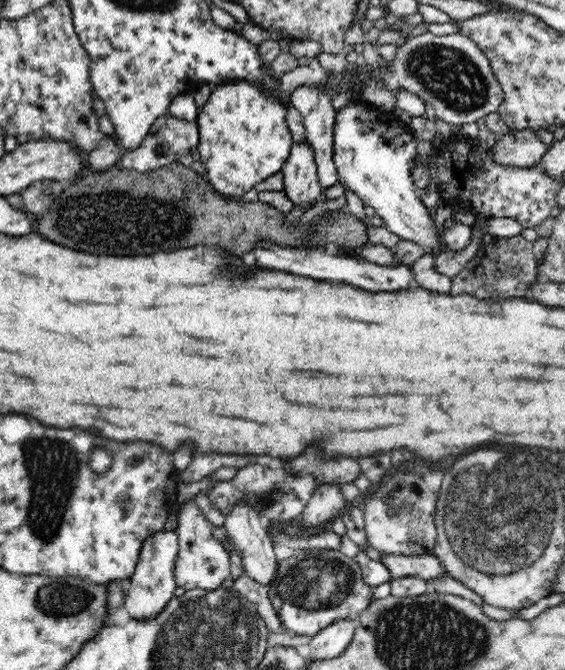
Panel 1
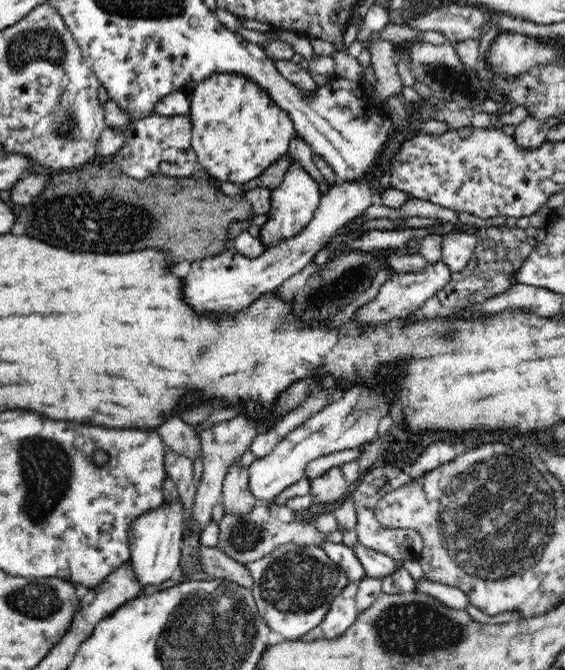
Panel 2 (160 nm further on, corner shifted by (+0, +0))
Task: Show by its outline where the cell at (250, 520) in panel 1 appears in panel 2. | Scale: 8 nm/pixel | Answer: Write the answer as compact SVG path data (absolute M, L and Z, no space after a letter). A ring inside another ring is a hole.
M240 458L229 466L226 478L222 485L221 502L225 511L234 515L243 515L250 512L254 505L262 503L256 500L248 488L249 474L246 467L242 466Z

